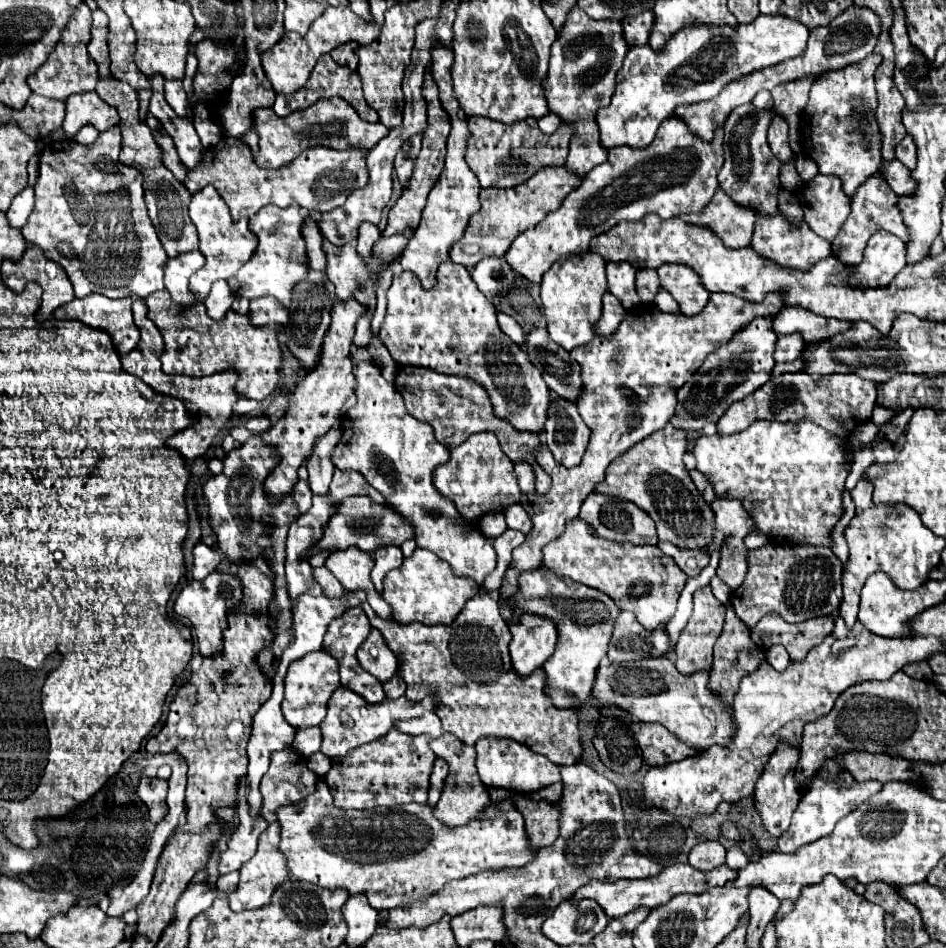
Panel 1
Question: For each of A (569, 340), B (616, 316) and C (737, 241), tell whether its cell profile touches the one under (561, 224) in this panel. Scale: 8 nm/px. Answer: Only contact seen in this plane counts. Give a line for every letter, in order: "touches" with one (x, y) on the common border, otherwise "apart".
A: touches (557, 261)
B: apart
C: touches (703, 207)

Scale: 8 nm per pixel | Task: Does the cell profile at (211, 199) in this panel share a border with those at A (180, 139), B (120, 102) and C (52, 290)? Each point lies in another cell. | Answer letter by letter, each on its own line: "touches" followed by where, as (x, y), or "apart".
A: apart
B: touches (193, 223)
C: apart

